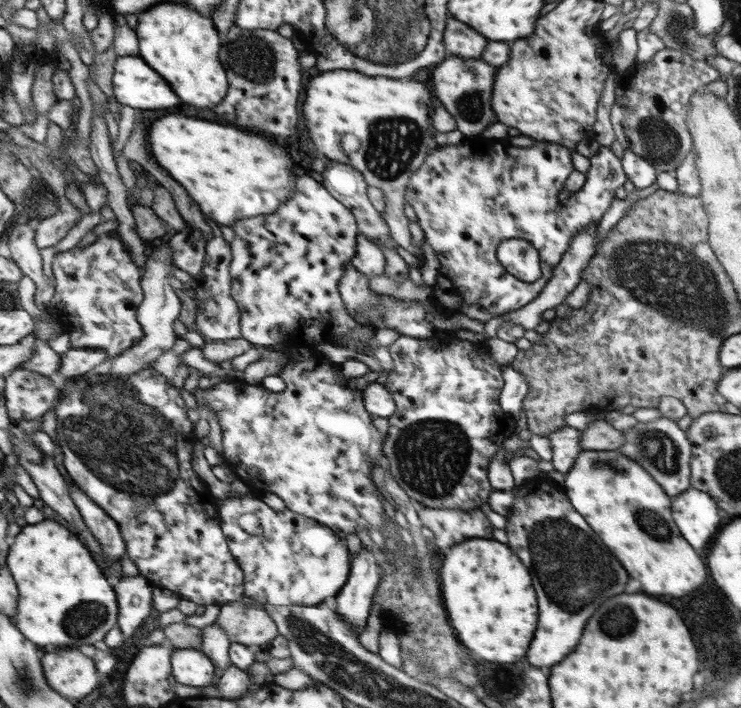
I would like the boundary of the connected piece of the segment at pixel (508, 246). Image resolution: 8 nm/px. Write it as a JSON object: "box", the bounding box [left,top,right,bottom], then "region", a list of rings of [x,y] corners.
{"box":[497,239,541,283],"region":[[[506,239],[497,249],[497,258],[518,280],[531,283],[541,277],[539,253],[525,240]]]}

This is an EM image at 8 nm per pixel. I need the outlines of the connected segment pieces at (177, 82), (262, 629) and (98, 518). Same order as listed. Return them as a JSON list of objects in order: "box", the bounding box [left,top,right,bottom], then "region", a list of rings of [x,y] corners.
[{"box":[137,2,228,110],"region":[[[163,2],[151,6],[145,13],[141,13],[140,24],[137,28],[141,40],[141,56],[173,87],[178,96],[182,96],[182,102],[196,106],[200,110],[208,110],[220,106],[228,94],[226,72],[222,70],[222,64],[218,60],[220,50],[220,38],[214,28],[214,22],[210,18],[202,17],[195,10],[180,3]]]},{"box":[215,601,279,648],"region":[[[242,601],[222,605],[215,624],[219,624],[232,643],[251,648],[268,648],[279,635],[274,619],[260,605],[246,605]]]},{"box":[69,479,129,562],"region":[[[72,479],[69,489],[75,503],[84,514],[88,526],[96,532],[96,536],[105,546],[106,556],[121,562],[129,550],[120,523],[116,519],[110,518],[109,512],[106,512],[106,509],[100,506],[93,496],[86,494],[86,491],[78,486],[76,480]]]}]

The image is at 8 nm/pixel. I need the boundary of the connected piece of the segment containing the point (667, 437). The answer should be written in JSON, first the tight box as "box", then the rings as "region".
{"box":[618,416,690,496],"region":[[[662,416],[652,422],[637,422],[622,433],[623,445],[618,450],[648,471],[668,496],[678,496],[686,491],[690,486],[690,442],[676,422]]]}

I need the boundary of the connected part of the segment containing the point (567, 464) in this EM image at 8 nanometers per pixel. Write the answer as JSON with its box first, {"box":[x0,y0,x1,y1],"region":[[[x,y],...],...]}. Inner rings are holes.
{"box":[547,426,583,473],"region":[[[566,426],[548,433],[547,437],[550,440],[554,469],[567,473],[574,466],[577,454],[583,450],[579,443],[581,431]]]}

